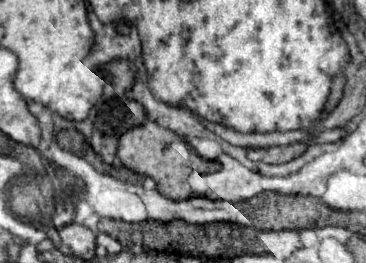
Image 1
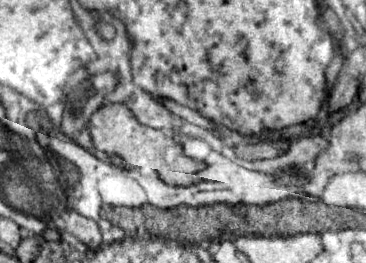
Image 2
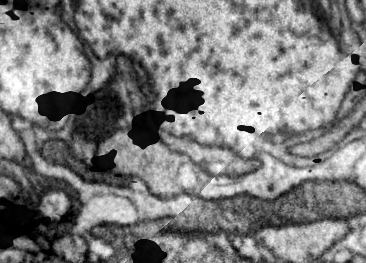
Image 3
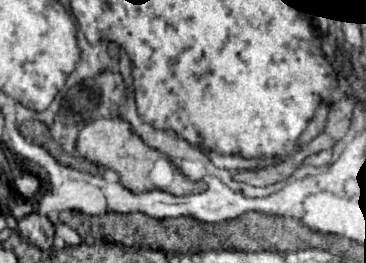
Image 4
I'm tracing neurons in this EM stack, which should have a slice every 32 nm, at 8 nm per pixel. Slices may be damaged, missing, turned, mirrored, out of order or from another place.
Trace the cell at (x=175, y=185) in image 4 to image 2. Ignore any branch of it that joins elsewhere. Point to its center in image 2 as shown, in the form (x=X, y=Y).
(x=115, y=130)

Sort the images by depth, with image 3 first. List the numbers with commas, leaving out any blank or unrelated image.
3, 4, 1, 2

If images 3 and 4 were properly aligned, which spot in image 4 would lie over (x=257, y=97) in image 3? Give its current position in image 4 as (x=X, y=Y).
(x=242, y=103)

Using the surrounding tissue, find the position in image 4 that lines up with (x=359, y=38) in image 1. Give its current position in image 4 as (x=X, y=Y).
(x=346, y=63)

